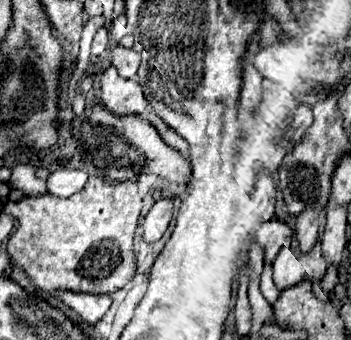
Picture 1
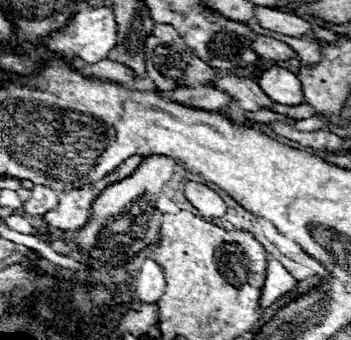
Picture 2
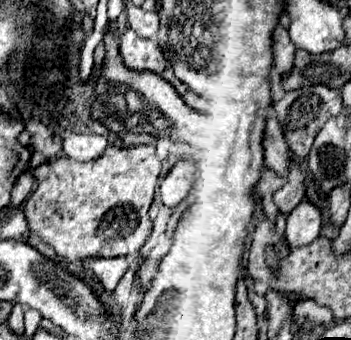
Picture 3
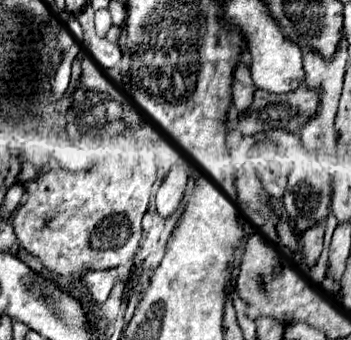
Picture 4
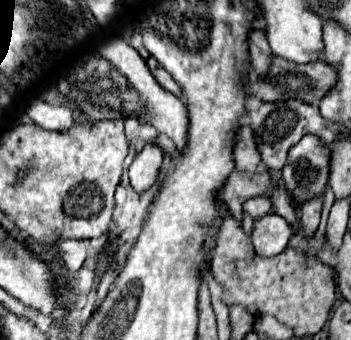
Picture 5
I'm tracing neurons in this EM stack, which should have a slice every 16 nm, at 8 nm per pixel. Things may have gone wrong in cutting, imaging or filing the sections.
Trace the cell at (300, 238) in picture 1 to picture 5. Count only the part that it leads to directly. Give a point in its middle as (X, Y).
(311, 212)

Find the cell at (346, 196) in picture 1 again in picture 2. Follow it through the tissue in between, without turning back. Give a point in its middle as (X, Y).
(232, 4)

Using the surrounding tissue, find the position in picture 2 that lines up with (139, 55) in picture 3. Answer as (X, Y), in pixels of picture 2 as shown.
(71, 210)

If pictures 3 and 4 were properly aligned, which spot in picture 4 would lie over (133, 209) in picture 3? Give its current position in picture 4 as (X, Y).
(127, 219)

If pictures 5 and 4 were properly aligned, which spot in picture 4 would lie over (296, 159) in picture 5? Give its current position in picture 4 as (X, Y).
(296, 183)

